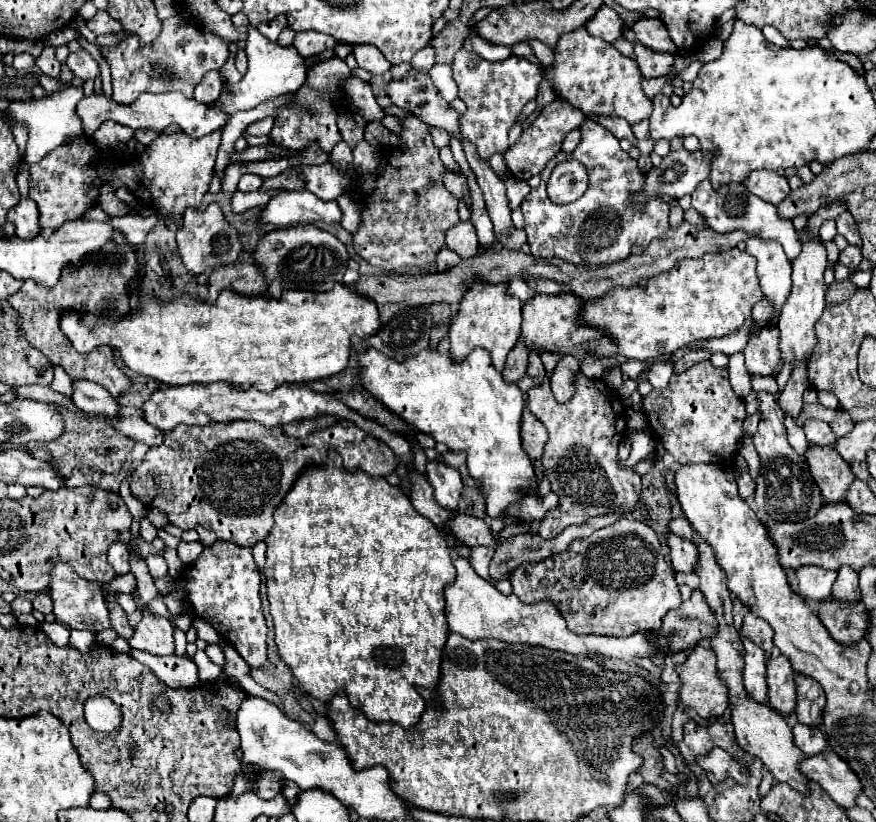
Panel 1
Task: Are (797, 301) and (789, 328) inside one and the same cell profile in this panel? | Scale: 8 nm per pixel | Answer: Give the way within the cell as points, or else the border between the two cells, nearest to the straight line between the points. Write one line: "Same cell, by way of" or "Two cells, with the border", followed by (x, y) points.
Same cell, by way of (792, 313)

